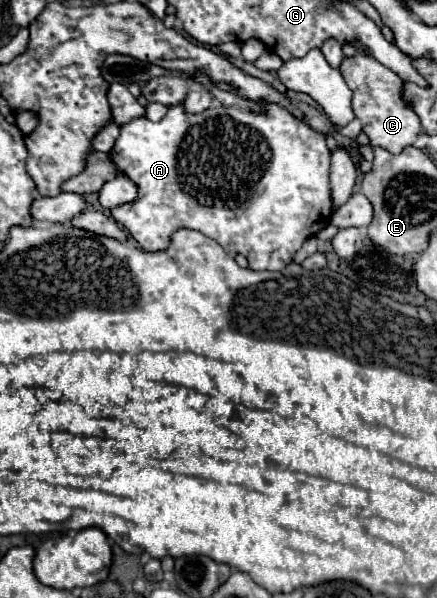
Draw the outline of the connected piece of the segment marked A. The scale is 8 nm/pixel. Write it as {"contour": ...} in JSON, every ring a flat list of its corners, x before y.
{"contour":[[264,102,262,114,250,114,250,112,244,112,238,108,226,108,222,104,212,104,202,114,186,114,186,110,182,110,180,104,170,106,168,114,160,122,150,122,146,116,142,116,142,118,134,118,134,120,122,124,120,136,116,138,116,142,110,150,110,160,114,162,114,166,118,166,118,172,128,176,138,188,138,198,130,204,122,204,122,206,114,208,112,216,120,226,124,226,130,232,130,236,144,250,150,250,150,252,164,250,170,242,170,234,176,228,190,228,190,230,202,232,204,236,216,240,230,256,244,254,248,258,248,266,252,270,282,270,286,264,292,262,294,254,300,250,304,240,308,240,310,236,316,236,324,226,330,224,330,216,332,216,332,198,330,198,330,182,328,182,330,150,326,148,324,134,312,130,308,124,304,124,300,118,296,118,290,110,286,110,278,104]]}

